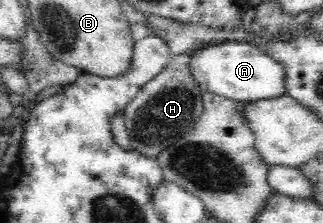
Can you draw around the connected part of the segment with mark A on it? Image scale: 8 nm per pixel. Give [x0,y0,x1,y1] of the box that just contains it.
[190,42,288,103]

